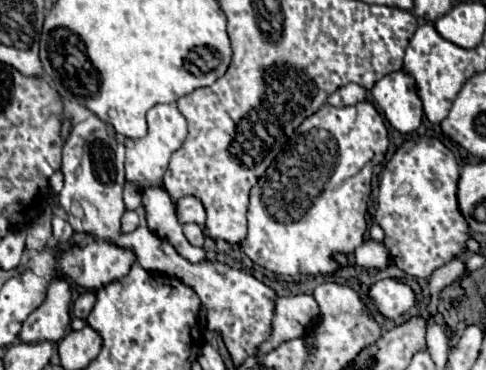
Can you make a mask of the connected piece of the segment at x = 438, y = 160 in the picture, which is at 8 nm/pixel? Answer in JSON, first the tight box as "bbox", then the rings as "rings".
{"bbox":[376,136,470,278],"rings":[[[428,136],[408,138],[386,164],[380,182],[376,222],[384,230],[384,244],[388,246],[392,262],[406,274],[428,278],[438,266],[464,254],[470,228],[458,210],[458,176],[454,154],[440,140]]]}

